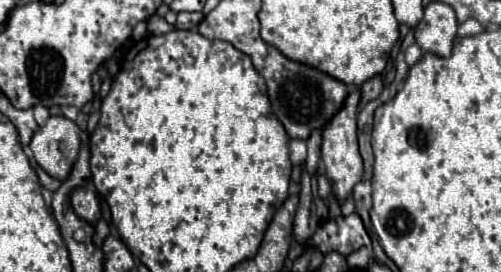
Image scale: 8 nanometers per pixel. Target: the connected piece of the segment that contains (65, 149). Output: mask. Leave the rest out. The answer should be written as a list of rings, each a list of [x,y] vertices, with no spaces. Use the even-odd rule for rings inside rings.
[[[51,116],[45,126],[33,134],[29,146],[37,164],[49,176],[63,182],[79,156],[79,126],[65,116]]]

